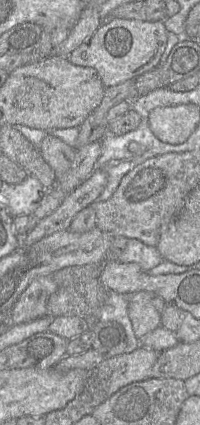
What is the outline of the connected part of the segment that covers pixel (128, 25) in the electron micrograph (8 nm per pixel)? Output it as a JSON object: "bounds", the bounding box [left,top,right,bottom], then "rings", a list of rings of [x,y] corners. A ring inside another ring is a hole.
{"bounds":[68,18,168,88],"rings":[[[107,18],[89,42],[72,51],[68,59],[75,65],[94,68],[106,88],[134,80],[156,68],[166,48],[168,30],[163,21]]]}

